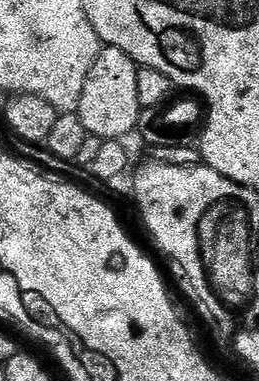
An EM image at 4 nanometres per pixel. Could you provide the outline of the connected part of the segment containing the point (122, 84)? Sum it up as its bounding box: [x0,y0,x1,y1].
[77,47,140,140]

